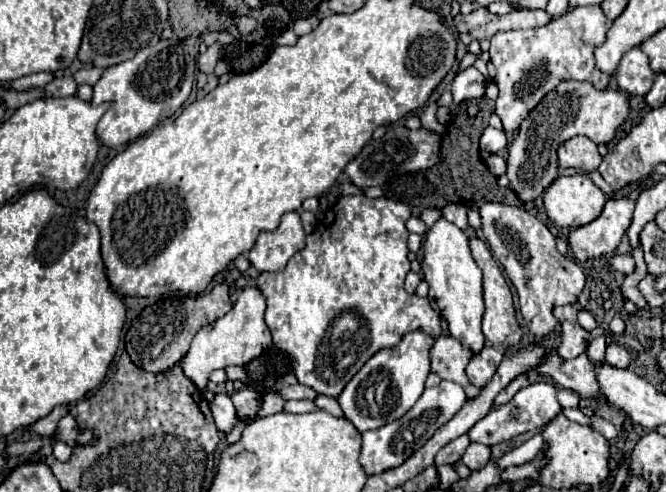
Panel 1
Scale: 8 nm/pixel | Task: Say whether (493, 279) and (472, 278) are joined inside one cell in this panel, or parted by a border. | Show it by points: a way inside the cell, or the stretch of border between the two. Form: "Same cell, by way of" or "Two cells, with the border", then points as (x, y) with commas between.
Two cells, with the border (469, 240), (472, 257), (483, 273), (485, 313), (481, 328), (487, 343)

